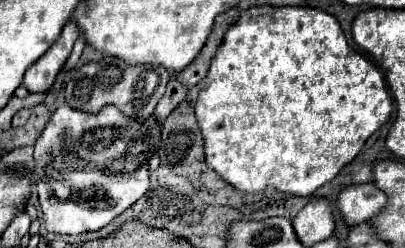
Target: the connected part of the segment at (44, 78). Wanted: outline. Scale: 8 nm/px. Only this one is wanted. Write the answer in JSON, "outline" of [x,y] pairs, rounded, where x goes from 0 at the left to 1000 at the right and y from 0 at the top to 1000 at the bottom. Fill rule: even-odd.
{"outline":[[[168,85],[143,149],[143,165],[64,286],[59,302],[59,351],[74,375],[99,375],[99,367],[119,367],[123,343],[133,335],[143,286],[153,278],[153,262],[163,254],[183,165],[193,157],[198,125],[193,125],[193,93]]]}

